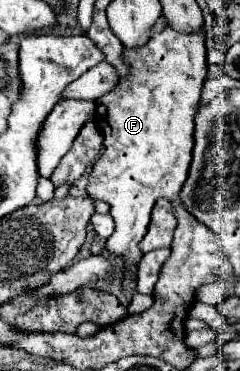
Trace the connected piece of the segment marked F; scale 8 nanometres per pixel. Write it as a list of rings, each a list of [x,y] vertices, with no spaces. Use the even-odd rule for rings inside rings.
[[[165,19],[163,31],[153,35],[147,47],[139,47],[139,51],[125,51],[125,55],[127,63],[131,63],[131,79],[119,81],[113,91],[109,91],[97,101],[95,125],[103,133],[105,151],[93,165],[87,191],[91,197],[101,199],[111,207],[111,217],[115,219],[115,233],[107,239],[109,253],[125,257],[125,261],[133,263],[135,269],[143,255],[139,251],[139,241],[147,233],[155,201],[159,197],[179,197],[181,187],[187,179],[187,171],[191,165],[191,151],[193,151],[195,115],[199,109],[201,87],[207,71],[205,33],[203,31],[179,33]]]

